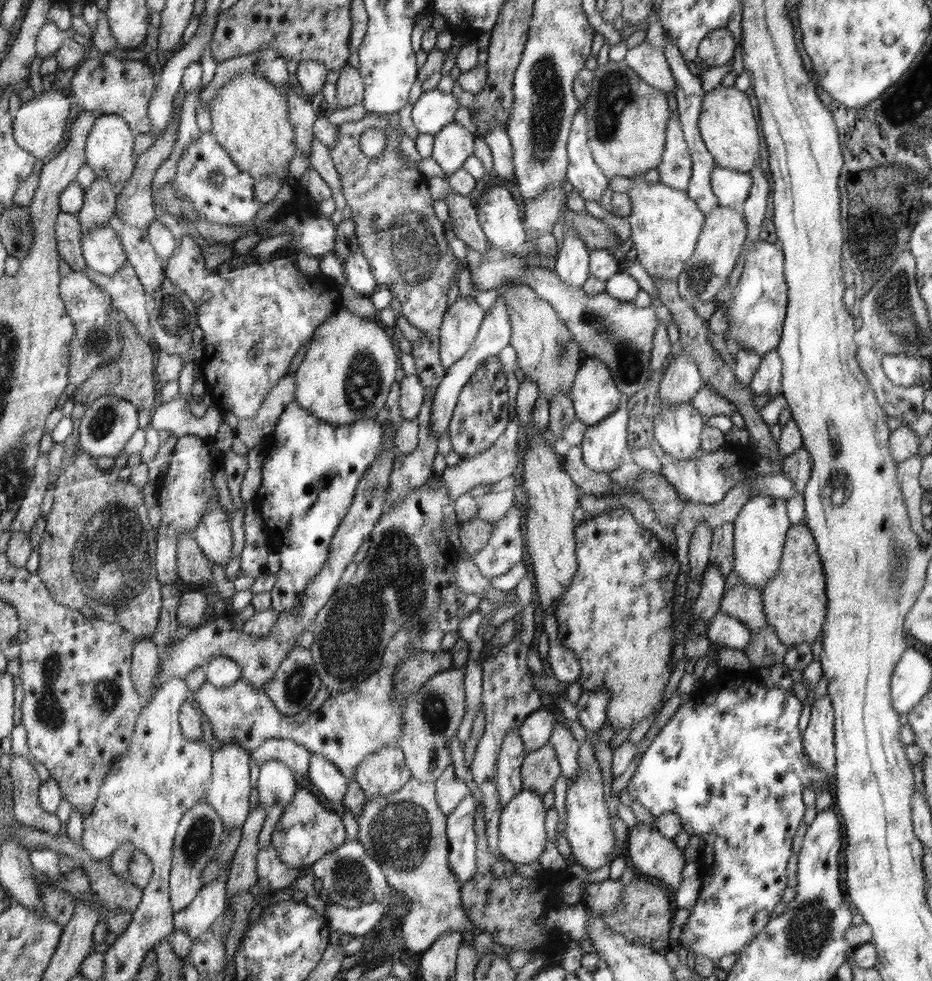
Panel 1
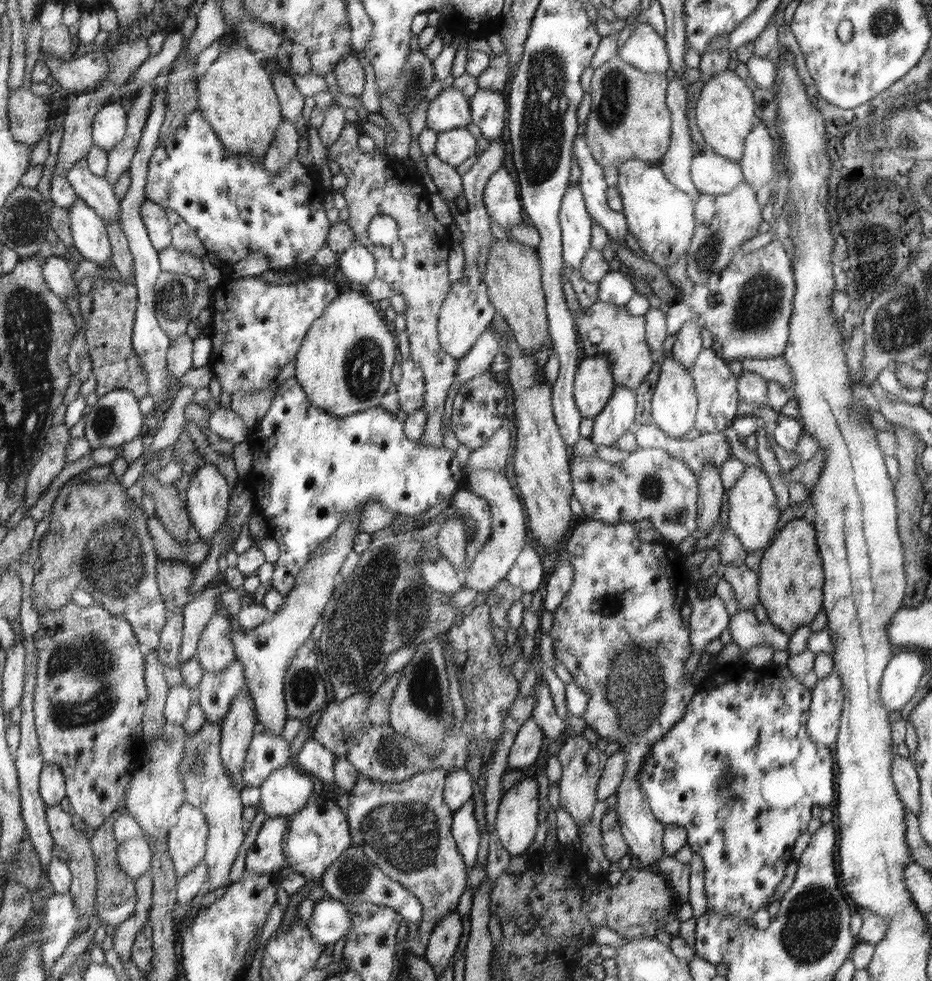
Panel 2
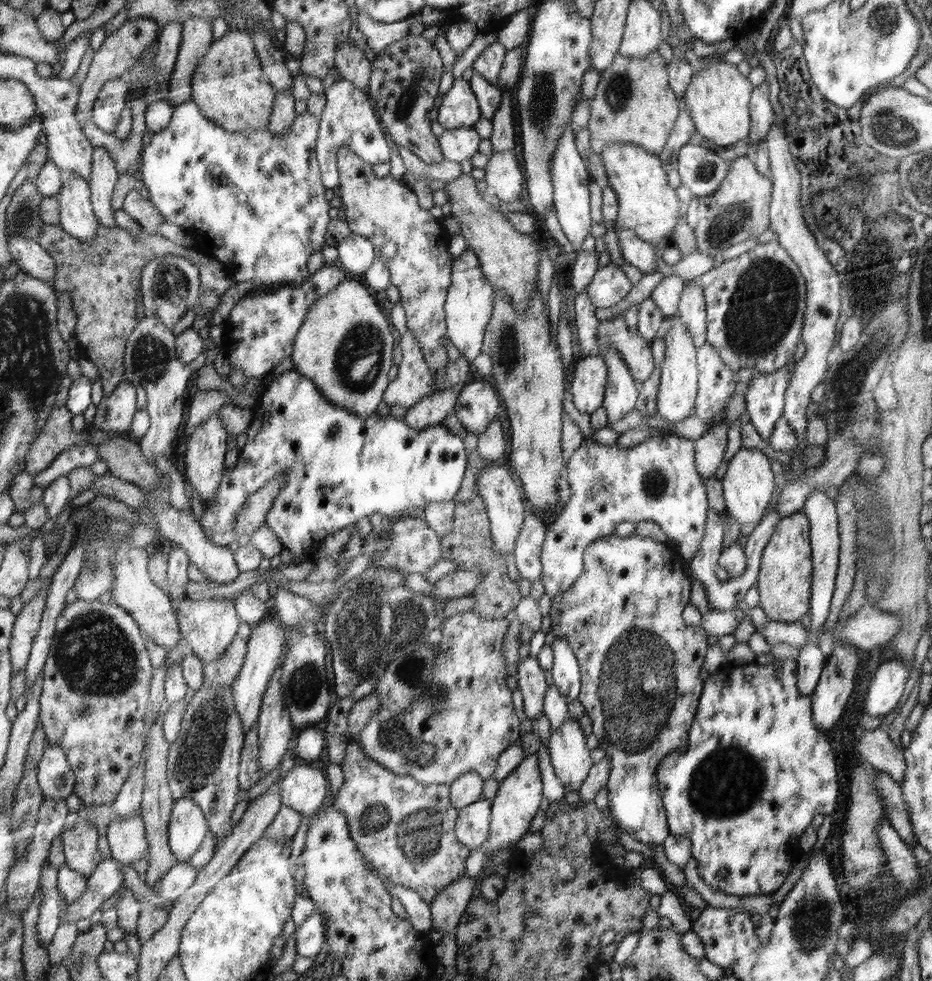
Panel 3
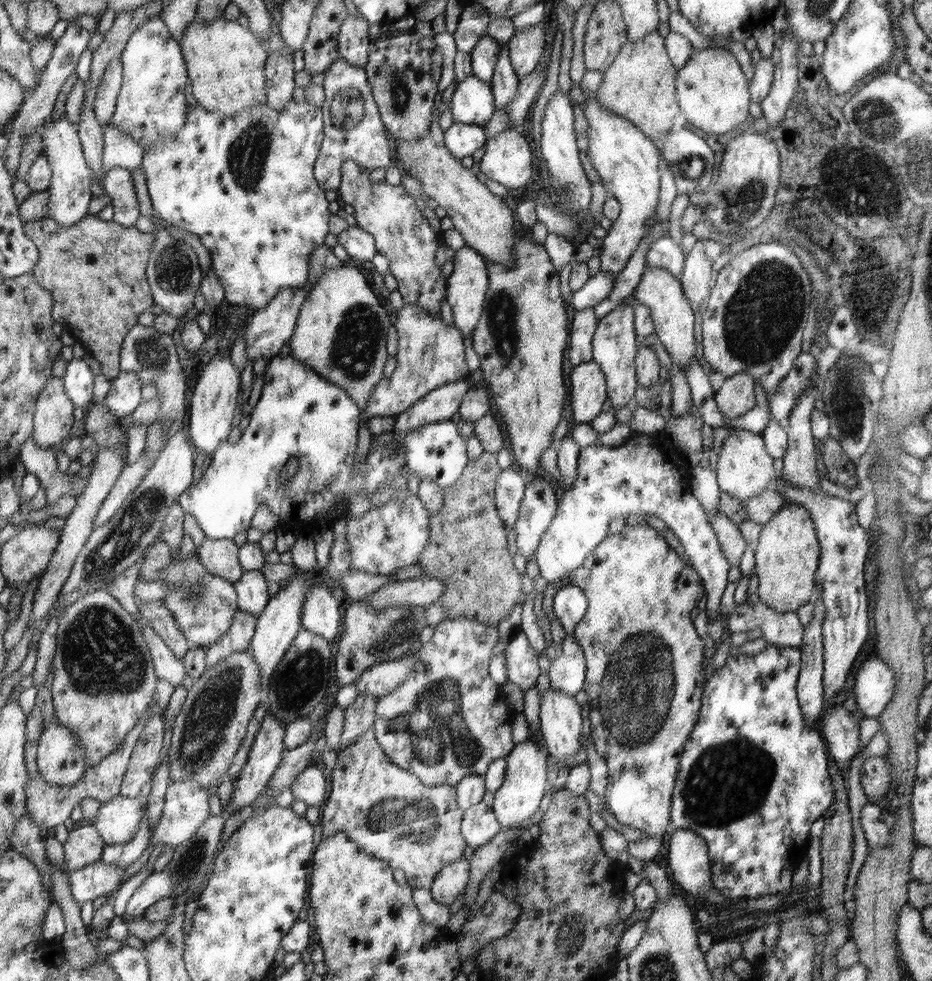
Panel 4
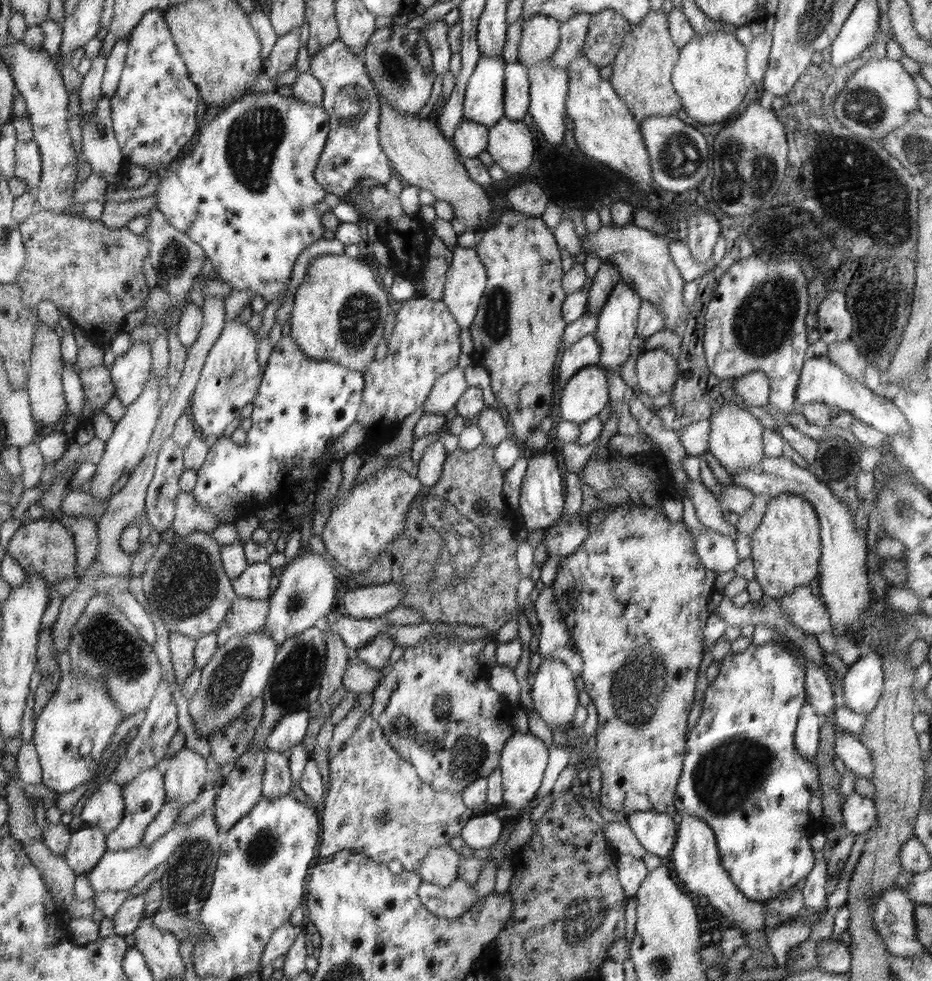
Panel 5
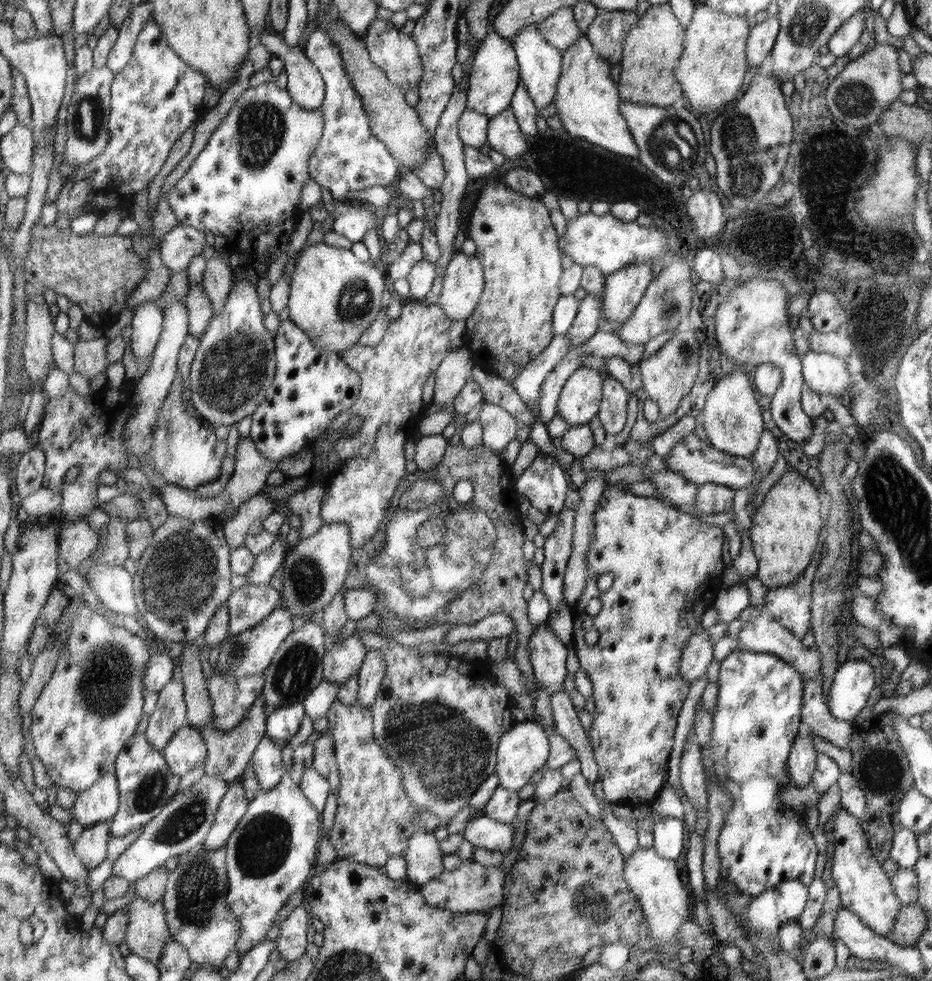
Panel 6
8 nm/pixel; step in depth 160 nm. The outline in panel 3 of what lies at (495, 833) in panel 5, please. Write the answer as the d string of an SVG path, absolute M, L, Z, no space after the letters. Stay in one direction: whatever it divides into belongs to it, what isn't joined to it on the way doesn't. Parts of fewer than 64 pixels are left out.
M481 801L474 806L460 809L455 824L456 838L472 851L484 846L491 830L490 816L476 816L478 808L490 808L490 806L485 801Z

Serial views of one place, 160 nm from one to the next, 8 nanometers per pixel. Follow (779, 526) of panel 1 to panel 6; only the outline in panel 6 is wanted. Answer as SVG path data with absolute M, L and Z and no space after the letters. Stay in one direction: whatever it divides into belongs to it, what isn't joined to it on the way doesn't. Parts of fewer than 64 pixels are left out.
M733 367L726 376L723 376L714 386L706 398L703 408L704 432L707 440L716 450L722 450L726 454L740 457L752 457L759 448L759 441L765 432L763 421L763 410L760 410L756 402L757 392L752 388L753 384L748 382L744 367Z

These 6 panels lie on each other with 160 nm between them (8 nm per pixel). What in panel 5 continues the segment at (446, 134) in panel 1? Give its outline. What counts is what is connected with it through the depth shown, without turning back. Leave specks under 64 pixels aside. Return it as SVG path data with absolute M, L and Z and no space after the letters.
M462 120L453 130L454 147L462 157L476 158L487 149L490 130L476 121Z

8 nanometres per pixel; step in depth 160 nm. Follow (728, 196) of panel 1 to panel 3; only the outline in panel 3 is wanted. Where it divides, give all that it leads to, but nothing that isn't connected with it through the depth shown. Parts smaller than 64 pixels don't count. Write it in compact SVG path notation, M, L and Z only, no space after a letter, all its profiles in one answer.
M693 139L678 151L681 185L695 197L714 195L727 177L731 163L720 157L720 150L702 147Z

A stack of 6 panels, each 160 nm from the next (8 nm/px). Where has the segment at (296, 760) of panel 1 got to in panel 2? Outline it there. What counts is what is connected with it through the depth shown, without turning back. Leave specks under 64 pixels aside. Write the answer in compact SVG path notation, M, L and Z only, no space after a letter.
M258 730L251 739L250 750L247 752L243 784L259 788L273 770L291 764L290 745L282 736Z

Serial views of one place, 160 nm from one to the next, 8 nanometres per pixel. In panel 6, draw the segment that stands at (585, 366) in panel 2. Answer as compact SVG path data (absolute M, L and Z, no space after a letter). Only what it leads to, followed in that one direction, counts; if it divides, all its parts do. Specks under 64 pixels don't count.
M580 367L563 386L557 402L557 414L570 426L590 423L599 414L603 385L601 371Z

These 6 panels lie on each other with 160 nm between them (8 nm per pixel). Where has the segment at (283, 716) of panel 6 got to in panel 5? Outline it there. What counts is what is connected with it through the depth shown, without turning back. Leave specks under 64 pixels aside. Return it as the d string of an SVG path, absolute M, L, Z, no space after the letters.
M309 710L297 711L282 718L275 725L272 733L264 740L266 749L273 752L290 752L294 745L304 741L310 725L311 715Z

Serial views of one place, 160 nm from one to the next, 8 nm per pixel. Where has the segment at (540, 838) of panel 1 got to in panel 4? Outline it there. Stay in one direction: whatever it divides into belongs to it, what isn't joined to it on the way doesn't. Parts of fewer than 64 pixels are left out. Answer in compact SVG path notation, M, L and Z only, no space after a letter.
M532 741L522 742L514 746L511 754L506 758L507 767L505 779L502 786L493 794L492 811L496 814L502 829L516 827L522 820L530 818L536 814L540 800L546 790L546 760L548 754L546 750L541 750L538 745Z

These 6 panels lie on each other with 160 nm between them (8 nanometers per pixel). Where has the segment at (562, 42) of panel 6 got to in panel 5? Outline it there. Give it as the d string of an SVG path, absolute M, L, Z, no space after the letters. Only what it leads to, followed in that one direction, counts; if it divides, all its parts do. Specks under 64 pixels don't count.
M534 15L523 22L518 62L528 68L551 58L560 40L560 21L546 15Z

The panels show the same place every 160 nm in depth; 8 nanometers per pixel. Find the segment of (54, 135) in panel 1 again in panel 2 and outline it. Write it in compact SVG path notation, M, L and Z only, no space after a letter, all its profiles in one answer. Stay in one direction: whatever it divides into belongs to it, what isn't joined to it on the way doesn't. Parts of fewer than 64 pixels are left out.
M20 87L13 90L9 100L9 114L15 138L28 146L38 144L48 134L52 104L42 96L36 96L30 89Z

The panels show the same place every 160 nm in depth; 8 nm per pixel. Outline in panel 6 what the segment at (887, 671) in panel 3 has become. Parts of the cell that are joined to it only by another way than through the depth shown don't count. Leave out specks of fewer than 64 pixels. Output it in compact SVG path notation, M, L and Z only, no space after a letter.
M846 660L839 664L826 702L831 714L842 722L852 722L864 710L875 684L876 674L868 661Z

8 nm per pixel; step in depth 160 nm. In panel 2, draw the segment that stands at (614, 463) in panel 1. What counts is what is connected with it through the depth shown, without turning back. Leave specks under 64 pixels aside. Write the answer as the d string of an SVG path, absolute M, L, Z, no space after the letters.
M615 384L616 389L598 417L594 417L590 439L596 446L612 446L635 424L637 396L632 388Z

